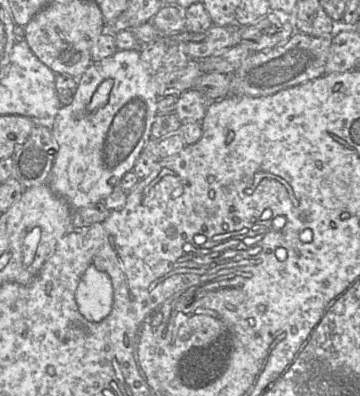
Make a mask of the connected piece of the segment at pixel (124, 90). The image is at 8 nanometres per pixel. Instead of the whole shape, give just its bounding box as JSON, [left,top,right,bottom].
[48,49,158,210]

